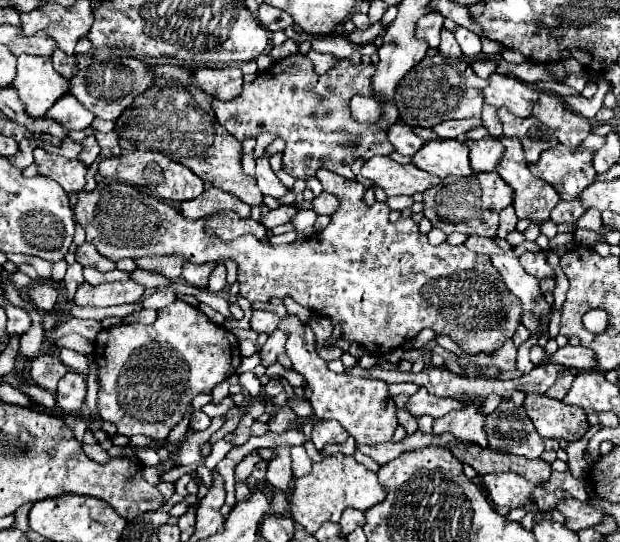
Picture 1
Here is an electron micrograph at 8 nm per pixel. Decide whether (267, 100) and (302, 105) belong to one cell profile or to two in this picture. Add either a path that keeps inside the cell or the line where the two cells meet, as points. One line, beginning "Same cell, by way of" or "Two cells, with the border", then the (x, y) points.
Same cell, by way of (286, 97)

